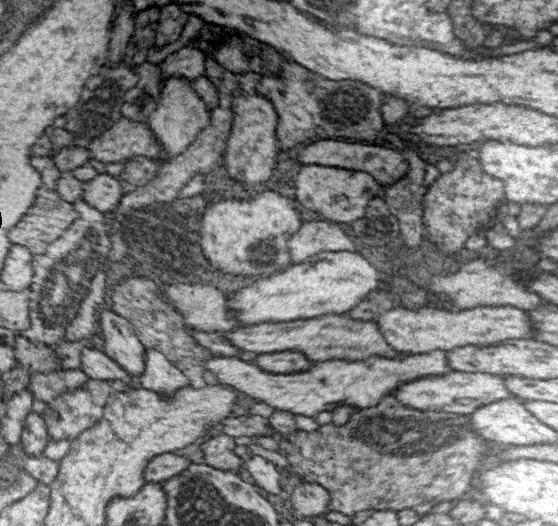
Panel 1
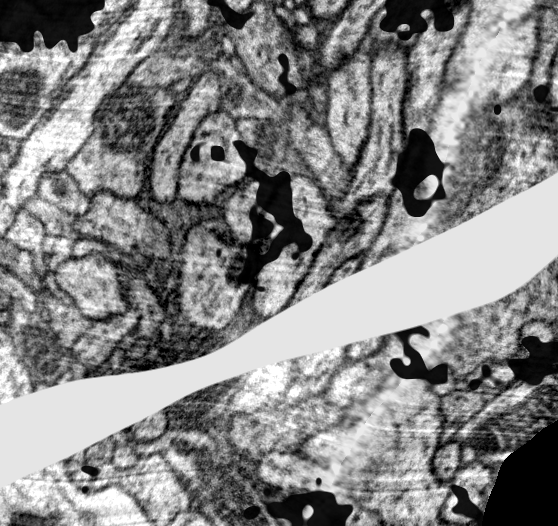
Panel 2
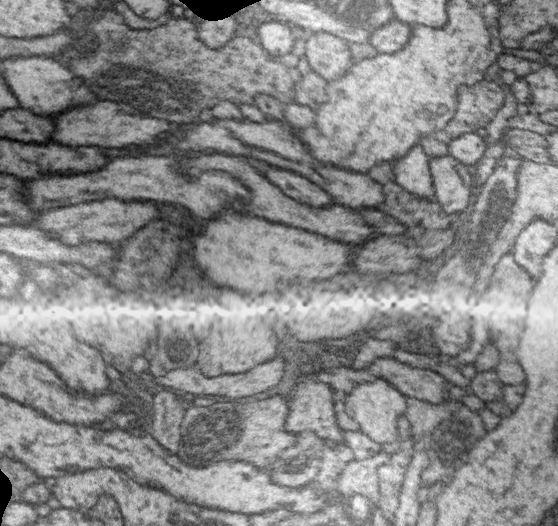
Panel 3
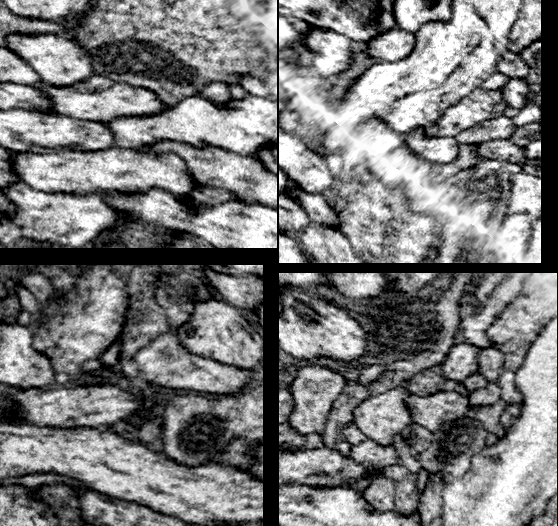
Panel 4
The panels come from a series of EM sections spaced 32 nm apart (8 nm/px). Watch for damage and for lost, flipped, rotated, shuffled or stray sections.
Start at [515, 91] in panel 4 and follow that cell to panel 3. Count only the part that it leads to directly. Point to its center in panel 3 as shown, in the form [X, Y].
[521, 91]

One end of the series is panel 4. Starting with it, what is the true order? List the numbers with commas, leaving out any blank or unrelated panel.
4, 1, 2, 3

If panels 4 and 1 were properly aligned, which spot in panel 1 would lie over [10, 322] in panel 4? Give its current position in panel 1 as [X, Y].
[526, 207]

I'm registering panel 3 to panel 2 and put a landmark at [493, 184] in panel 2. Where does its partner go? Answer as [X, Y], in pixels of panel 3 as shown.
[143, 62]

